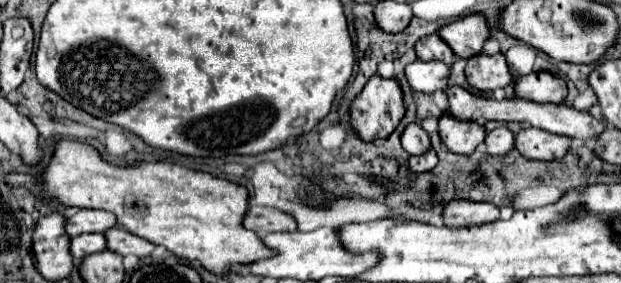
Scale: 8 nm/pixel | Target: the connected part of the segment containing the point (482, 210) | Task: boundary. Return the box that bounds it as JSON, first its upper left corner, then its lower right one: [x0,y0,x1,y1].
[442,199,500,227]

